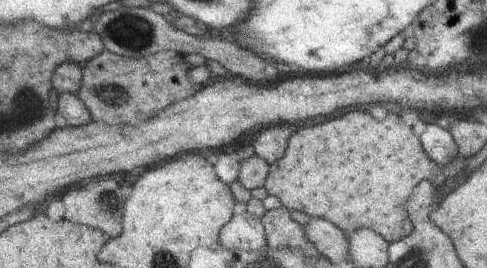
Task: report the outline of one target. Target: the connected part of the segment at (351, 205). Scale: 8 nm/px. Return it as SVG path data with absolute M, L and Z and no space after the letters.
M351 111L343 117L337 117L337 119L331 119L331 123L323 123L323 125L317 125L317 127L305 127L305 129L299 129L295 135L291 136L289 139L289 147L287 147L287 155L283 159L279 159L279 163L270 165L270 174L266 181L266 191L270 195L275 195L278 197L282 203L282 207L289 209L294 209L300 211L304 214L307 214L311 217L316 216L317 218L329 219L333 221L336 227L341 227L343 232L353 233L355 230L360 229L361 227L367 227L371 230L375 230L376 233L379 233L387 242L395 242L405 237L408 237L413 233L413 223L411 223L411 215L407 213L405 209L405 203L409 199L409 195L413 193L415 185L421 183L423 180L429 180L431 183L435 183L433 179L443 179L445 181L449 178L450 173L436 161L433 161L432 158L428 156L428 153L425 151L424 145L421 143L420 137L413 133L412 126L409 127L405 120L400 115L389 112L387 116L381 121L375 119L371 113L363 113L363 111Z

